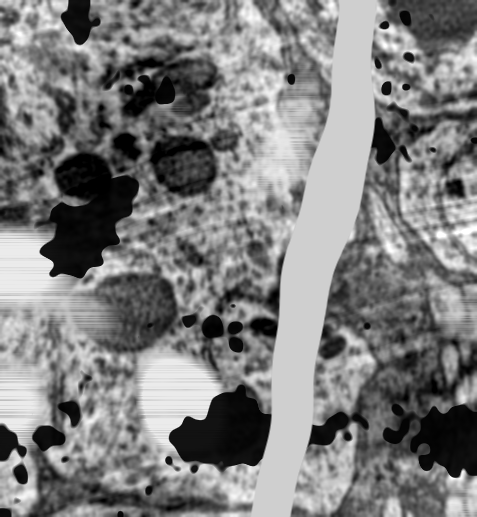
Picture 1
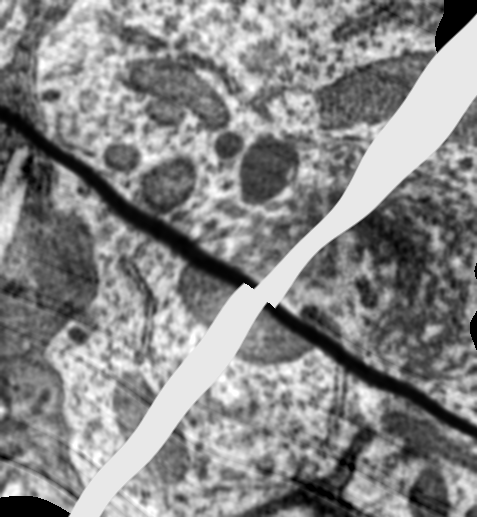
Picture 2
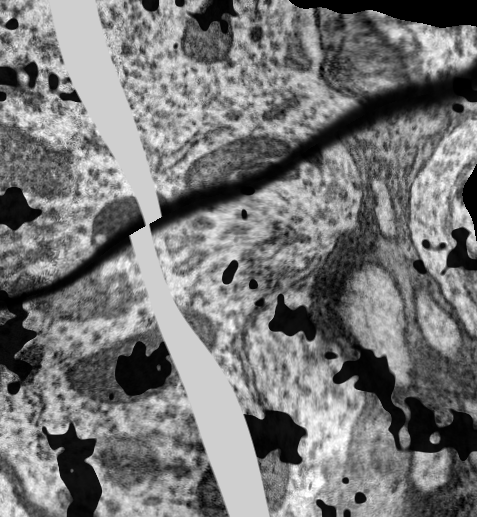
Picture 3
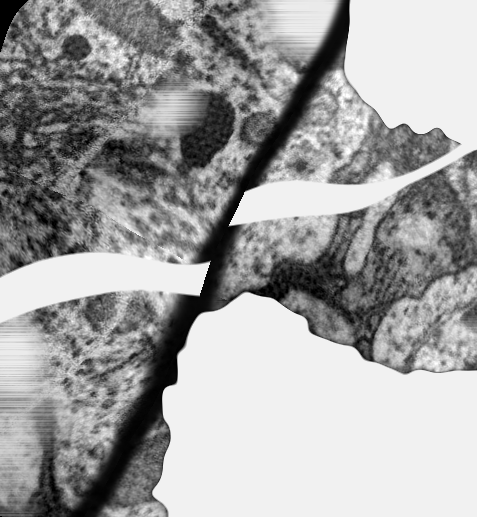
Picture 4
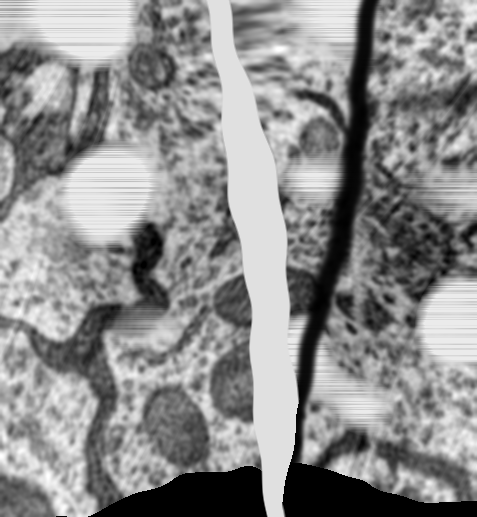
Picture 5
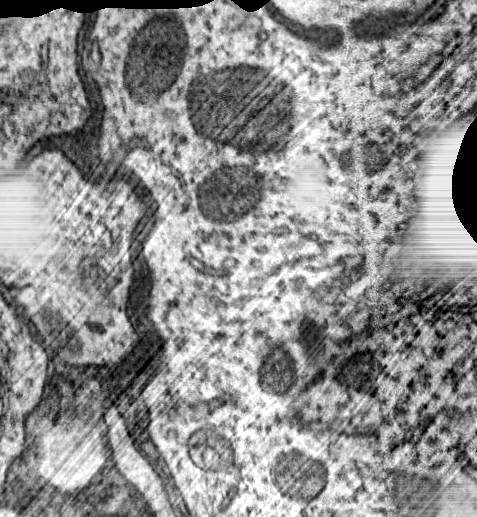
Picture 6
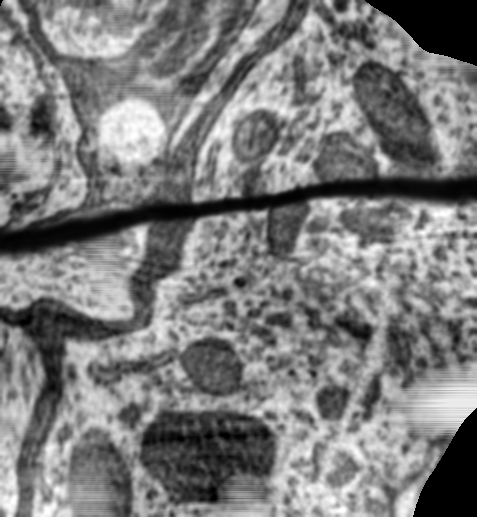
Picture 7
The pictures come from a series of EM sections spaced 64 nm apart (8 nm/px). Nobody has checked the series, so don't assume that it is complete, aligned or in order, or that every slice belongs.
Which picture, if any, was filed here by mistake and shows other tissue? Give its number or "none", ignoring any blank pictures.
none

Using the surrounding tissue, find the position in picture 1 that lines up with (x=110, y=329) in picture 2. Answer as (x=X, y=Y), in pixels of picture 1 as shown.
(x=252, y=347)

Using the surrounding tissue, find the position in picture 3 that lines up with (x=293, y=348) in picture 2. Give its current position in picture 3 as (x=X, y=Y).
(x=87, y=388)

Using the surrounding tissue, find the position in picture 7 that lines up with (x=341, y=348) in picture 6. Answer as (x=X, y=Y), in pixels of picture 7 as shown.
(x=346, y=239)

